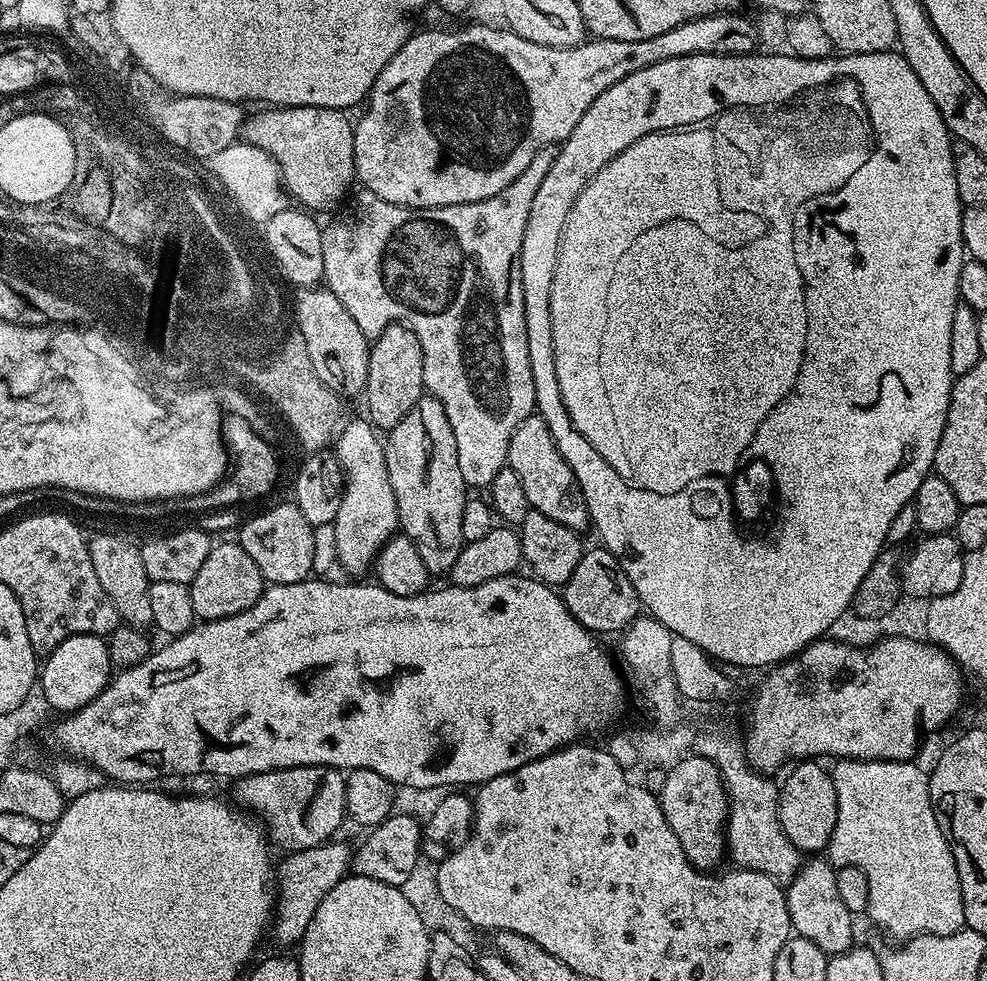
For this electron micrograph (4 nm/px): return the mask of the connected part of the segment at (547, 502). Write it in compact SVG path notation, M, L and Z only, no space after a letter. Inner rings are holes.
M540 415L526 417L514 430L508 447L507 467L512 468L514 474L518 474L522 490L526 490L531 511L546 514L546 518L554 518L554 522L562 522L562 526L570 526L570 530L578 533L583 533L584 527L589 527L586 498L582 498L582 486L578 486L574 470L566 466L566 458L558 454L558 446L554 446L550 426L546 426Z

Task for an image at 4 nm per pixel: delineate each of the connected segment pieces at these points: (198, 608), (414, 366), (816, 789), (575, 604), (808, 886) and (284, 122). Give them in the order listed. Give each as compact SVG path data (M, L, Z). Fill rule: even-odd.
M239 542L217 543L210 550L210 558L206 558L202 570L198 570L198 578L192 580L190 587L197 617L201 621L221 620L242 614L242 610L254 606L254 602L258 602L264 593L266 581L258 566L254 566L254 558L242 550Z
M389 324L382 334L375 337L369 354L369 368L364 399L369 412L369 421L381 431L387 432L398 424L410 409L417 404L425 393L424 387L424 355L421 343L411 330L403 324Z
M815 759L797 763L779 789L780 825L786 838L804 854L820 854L827 849L838 814L838 794L834 794L831 771L820 764Z
M602 546L595 547L589 547L585 551L578 566L574 566L574 574L570 574L570 578L562 586L564 604L589 632L620 634L641 615L642 605L634 586L630 586L630 578L626 578L614 554L610 554Z
M812 858L801 863L800 871L787 881L786 895L788 909L795 935L810 938L814 946L818 946L829 957L837 956L839 952L853 947L852 920L854 913L846 908L838 894L836 885L837 869L827 859ZM821 859L821 860L820 860Z
M274 106L271 108L264 108L264 111L256 113L254 116L249 115L244 123L241 125L241 137L243 141L247 144L254 145L260 149L264 149L266 152L275 159L276 163L279 165L281 170L281 181L285 186L285 189L289 190L289 192L298 200L296 201L299 205L302 205L305 209L309 211L321 214L320 212L324 212L326 210L334 209L338 202L345 196L348 186L355 179L355 172L353 170L353 160L354 160L354 152L353 152L353 130L354 126L351 122L351 119L348 120L345 116L347 116L341 109L337 108L328 108L328 107L283 107L283 106Z

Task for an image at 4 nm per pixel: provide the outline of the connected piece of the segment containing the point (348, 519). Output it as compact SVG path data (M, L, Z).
M364 418L346 424L339 429L334 441L334 455L344 474L344 491L340 493L340 505L330 531L337 562L352 575L349 577L360 578L367 568L369 571L375 565L385 542L397 535L400 515L394 502L394 486L390 486L390 474L386 474L384 445L381 437L376 437L377 429Z

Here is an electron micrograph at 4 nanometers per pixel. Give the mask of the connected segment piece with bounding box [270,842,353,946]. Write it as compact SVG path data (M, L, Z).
M336 843L290 852L283 857L285 860L281 864L279 861L278 875L274 880L274 919L270 924L271 935L276 935L278 943L299 945L306 934L306 926L310 926L310 918L314 918L314 910L322 906L322 898L326 898L326 894L349 875L353 849Z

